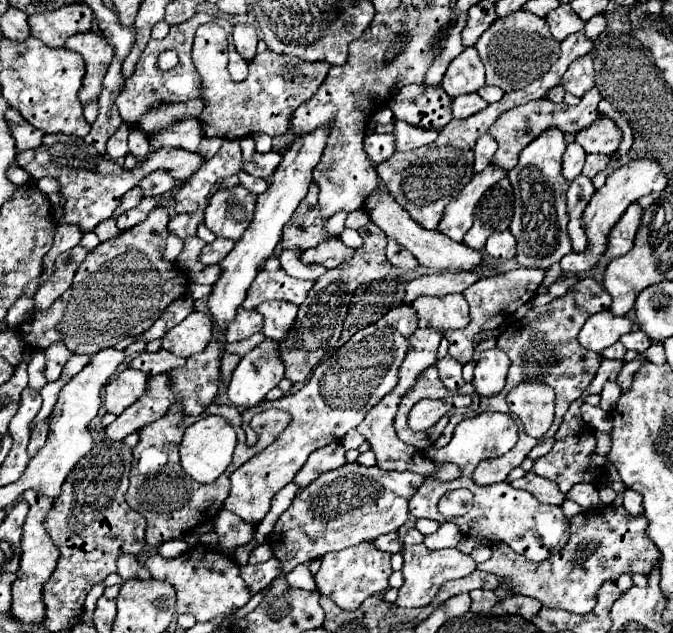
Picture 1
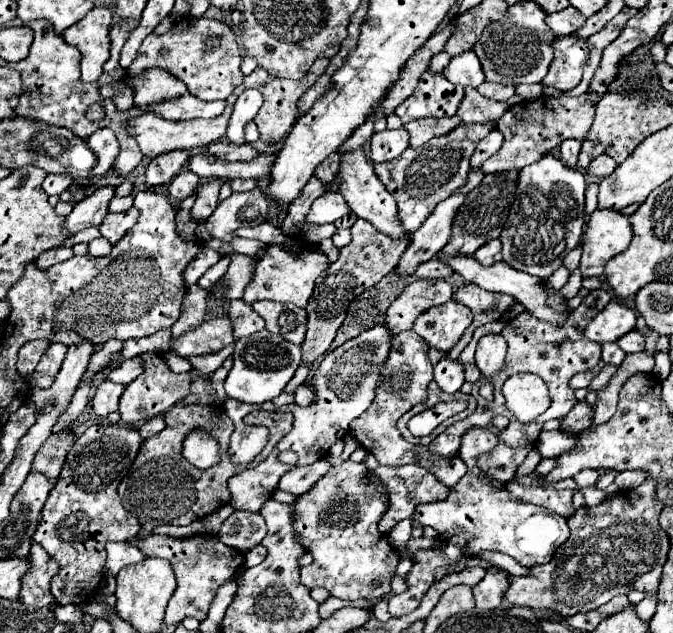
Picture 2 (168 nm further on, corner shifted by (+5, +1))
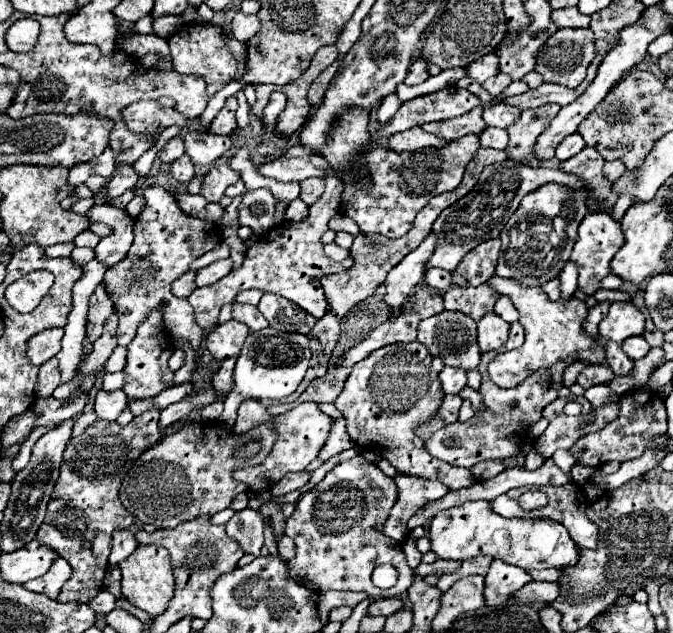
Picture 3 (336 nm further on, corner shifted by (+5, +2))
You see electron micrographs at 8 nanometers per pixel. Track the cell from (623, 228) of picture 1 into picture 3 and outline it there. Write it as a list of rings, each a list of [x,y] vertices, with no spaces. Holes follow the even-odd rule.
[[[589,213],[579,225],[579,239],[575,241],[571,261],[579,269],[579,289],[585,295],[595,295],[595,291],[601,287],[601,279],[611,273],[611,259],[613,255],[623,247],[625,237],[621,233],[621,225],[613,221],[611,215],[601,215],[601,213]]]

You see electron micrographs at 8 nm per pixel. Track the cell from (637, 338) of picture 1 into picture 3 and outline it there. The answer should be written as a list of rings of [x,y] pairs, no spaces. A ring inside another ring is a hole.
[[[639,335],[623,341],[623,351],[625,351],[625,355],[627,355],[629,359],[633,359],[633,361],[637,361],[637,359],[645,357],[649,349],[651,349],[651,347],[649,347],[649,343],[647,343],[643,337],[639,337]]]

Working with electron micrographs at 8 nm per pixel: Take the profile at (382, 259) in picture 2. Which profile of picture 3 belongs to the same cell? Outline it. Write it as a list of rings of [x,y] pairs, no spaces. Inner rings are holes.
[[[481,147],[481,149],[477,151],[475,159],[471,159],[471,163],[467,165],[463,183],[461,183],[455,191],[451,191],[451,193],[443,193],[443,195],[433,197],[433,199],[417,213],[417,221],[415,221],[415,225],[411,227],[411,231],[409,231],[407,235],[403,235],[401,239],[387,239],[387,237],[375,235],[375,233],[371,233],[371,235],[359,233],[359,235],[355,237],[355,241],[353,241],[353,247],[351,247],[351,257],[355,259],[355,265],[353,265],[349,271],[333,273],[333,275],[323,275],[323,277],[321,277],[321,285],[323,285],[323,289],[325,289],[325,295],[329,297],[329,311],[333,311],[333,313],[337,313],[339,317],[343,317],[343,315],[347,315],[347,311],[349,311],[353,305],[357,305],[357,303],[361,303],[363,299],[367,299],[369,295],[373,295],[375,289],[385,281],[387,273],[389,273],[399,261],[403,261],[405,255],[409,255],[413,249],[417,249],[419,243],[431,233],[433,221],[439,217],[439,213],[441,213],[445,207],[457,203],[465,193],[469,193],[469,191],[477,185],[477,179],[479,179],[481,171],[483,171],[487,165],[493,165],[493,163],[499,163],[499,161],[505,161],[505,159],[507,159],[507,153],[505,153],[505,151],[499,151],[499,149],[483,149],[483,147]]]

